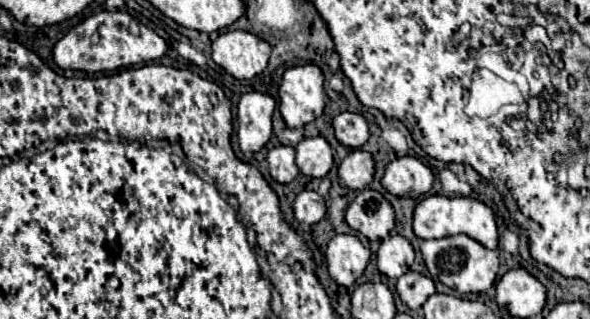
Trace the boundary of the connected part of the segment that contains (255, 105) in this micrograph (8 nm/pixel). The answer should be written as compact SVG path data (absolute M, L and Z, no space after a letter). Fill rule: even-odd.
M250 92L238 104L238 142L242 152L258 152L272 136L276 100L270 94Z

